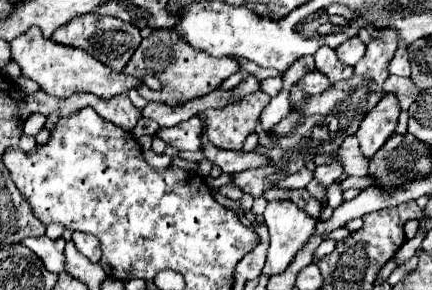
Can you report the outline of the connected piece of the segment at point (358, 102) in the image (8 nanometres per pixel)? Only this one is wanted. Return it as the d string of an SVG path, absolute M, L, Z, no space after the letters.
M378 29L378 37L370 39L370 43L366 47L366 55L356 63L354 75L350 79L334 83L332 89L328 89L328 93L308 97L308 101L304 105L300 105L300 109L304 111L300 125L288 137L278 139L276 149L272 149L272 151L266 151L262 147L254 149L258 153L268 155L272 159L272 165L262 167L262 169L250 169L250 171L242 171L242 173L234 173L234 185L238 185L244 193L260 197L260 193L264 189L272 187L272 181L300 171L304 167L304 161L314 159L316 153L334 151L344 141L346 135L356 133L364 115L384 95L382 85L388 79L388 65L394 57L396 49L398 49L398 31L396 29Z

